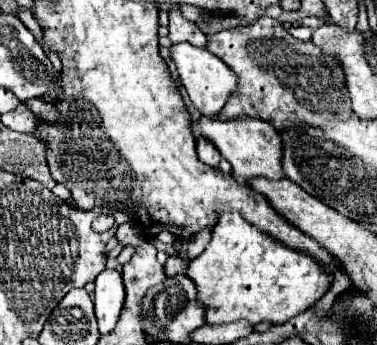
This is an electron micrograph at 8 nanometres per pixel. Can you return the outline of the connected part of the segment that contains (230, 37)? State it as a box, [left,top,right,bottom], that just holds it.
[206,17,352,129]

